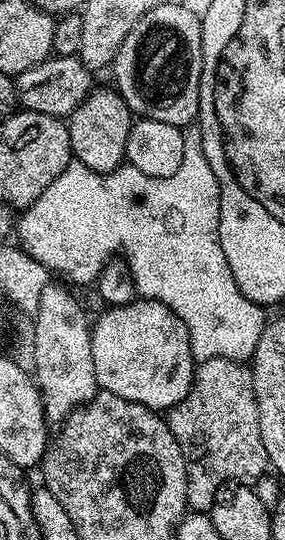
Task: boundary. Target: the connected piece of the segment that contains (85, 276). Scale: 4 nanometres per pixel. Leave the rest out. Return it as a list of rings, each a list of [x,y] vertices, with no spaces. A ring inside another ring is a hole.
[[[198,125],[186,127],[185,156],[181,156],[181,168],[173,172],[173,176],[148,181],[147,186],[139,186],[135,190],[135,206],[131,206],[131,190],[127,186],[119,186],[118,173],[98,174],[85,164],[71,161],[33,200],[33,204],[22,211],[17,218],[18,245],[33,260],[37,260],[52,275],[60,274],[68,283],[76,282],[79,286],[89,287],[102,273],[110,254],[123,253],[129,279],[136,295],[143,300],[154,300],[165,304],[185,324],[189,332],[191,355],[196,363],[210,358],[224,358],[234,362],[246,363],[254,358],[257,340],[261,340],[261,332],[269,321],[264,307],[250,302],[237,288],[233,280],[233,272],[229,272],[229,260],[225,260],[225,252],[221,252],[219,243],[219,185],[217,176],[213,176],[213,168],[209,168],[209,160],[205,160],[203,137]]]

